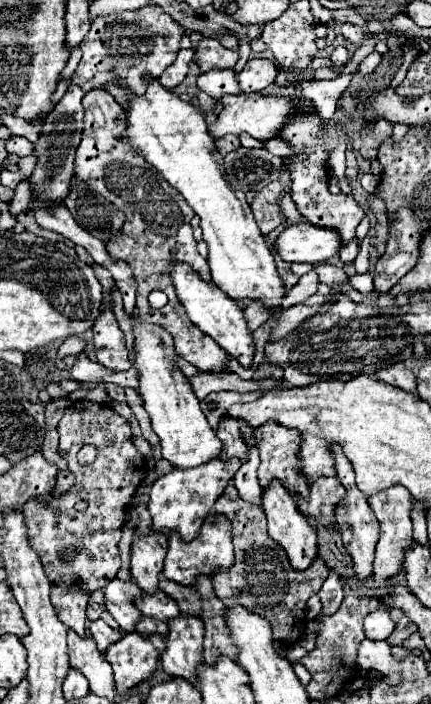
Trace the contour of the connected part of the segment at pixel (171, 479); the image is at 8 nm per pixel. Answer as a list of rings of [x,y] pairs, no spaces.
[[[213,457],[213,461],[207,461],[205,465],[191,467],[191,469],[173,469],[171,473],[159,477],[151,485],[151,495],[149,495],[149,505],[147,505],[153,517],[153,529],[179,531],[183,541],[191,541],[193,537],[197,537],[205,515],[213,511],[215,499],[223,493],[229,479],[237,473],[239,467],[241,467],[239,457],[229,457],[225,461],[219,457]]]

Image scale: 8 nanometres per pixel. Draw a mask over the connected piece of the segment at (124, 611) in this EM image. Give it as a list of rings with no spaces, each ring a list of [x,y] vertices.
[[[115,577],[115,581],[109,581],[109,585],[103,587],[105,595],[105,607],[115,617],[121,629],[135,631],[135,623],[141,617],[137,607],[133,605],[133,599],[139,597],[143,591],[133,581],[121,581]]]

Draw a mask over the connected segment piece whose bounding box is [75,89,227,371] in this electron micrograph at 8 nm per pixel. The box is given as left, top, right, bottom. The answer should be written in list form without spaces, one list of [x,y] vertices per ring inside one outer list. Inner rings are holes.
[[[91,89],[83,97],[83,109],[85,127],[75,157],[75,181],[81,181],[91,191],[103,195],[107,201],[117,205],[117,209],[121,209],[127,217],[121,229],[121,237],[115,237],[111,243],[107,243],[107,251],[111,253],[111,257],[127,261],[133,269],[133,275],[139,285],[135,315],[147,323],[165,327],[169,333],[175,333],[173,337],[181,337],[175,339],[175,351],[179,357],[187,359],[197,369],[223,371],[227,353],[213,339],[207,339],[207,335],[201,329],[189,323],[185,309],[181,307],[169,279],[169,265],[173,261],[183,261],[193,265],[193,269],[209,281],[207,259],[199,255],[197,241],[193,237],[193,209],[187,205],[181,193],[177,193],[169,183],[165,183],[163,177],[143,157],[133,153],[125,135],[123,107],[113,99],[113,95],[109,95],[105,89]],[[153,289],[161,289],[163,293],[167,293],[169,303],[163,309],[151,309],[147,295]]]

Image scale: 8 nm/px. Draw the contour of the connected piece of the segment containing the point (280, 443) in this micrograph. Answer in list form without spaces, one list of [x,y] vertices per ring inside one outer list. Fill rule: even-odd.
[[[267,421],[267,425],[261,425],[253,429],[250,437],[244,437],[247,445],[257,445],[261,451],[261,465],[259,465],[259,483],[261,487],[267,487],[269,481],[275,477],[283,483],[285,489],[297,491],[303,497],[309,493],[309,481],[305,481],[305,473],[299,469],[299,447],[301,447],[301,433],[297,429],[289,429],[283,425],[277,425],[275,421]]]

